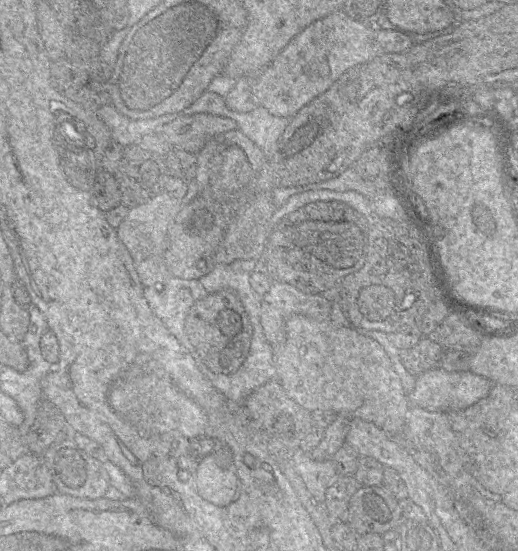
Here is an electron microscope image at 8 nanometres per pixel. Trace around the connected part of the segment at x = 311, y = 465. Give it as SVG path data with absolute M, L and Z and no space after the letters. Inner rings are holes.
M302 448L290 452L289 461L311 495L324 504L326 489L339 475L333 461L313 460Z

